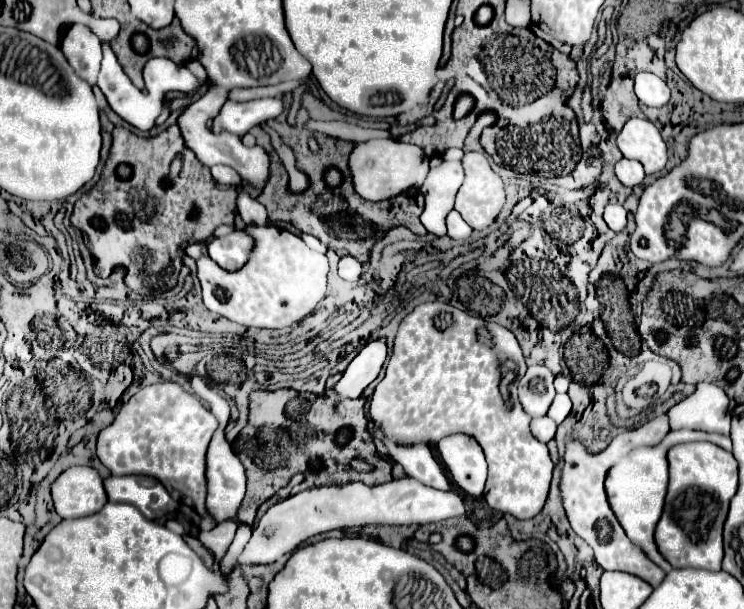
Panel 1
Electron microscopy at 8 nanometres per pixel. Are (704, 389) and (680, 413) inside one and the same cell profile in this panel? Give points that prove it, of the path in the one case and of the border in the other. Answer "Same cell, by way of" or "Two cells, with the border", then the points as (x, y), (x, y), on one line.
Same cell, by way of (696, 406)

